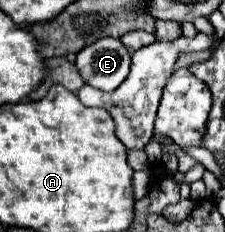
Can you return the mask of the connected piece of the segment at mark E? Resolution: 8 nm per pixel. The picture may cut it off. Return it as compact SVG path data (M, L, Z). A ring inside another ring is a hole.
M105 37L79 51L75 63L85 83L101 91L115 91L129 75L131 57L119 39Z

